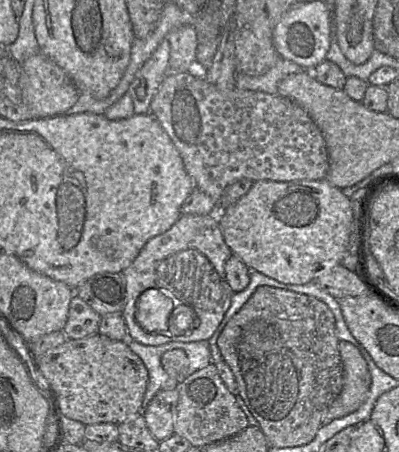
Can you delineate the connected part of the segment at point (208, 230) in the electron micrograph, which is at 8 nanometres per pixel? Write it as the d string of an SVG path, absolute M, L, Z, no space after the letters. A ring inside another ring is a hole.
M217 211L216 215L183 214L166 232L149 239L133 262L122 271L127 293L122 316L129 336L136 342L151 346L169 342L208 341L222 322L235 293L225 274L225 263L232 255L224 241ZM194 317L194 327L186 332L177 330L177 327L189 326Z

